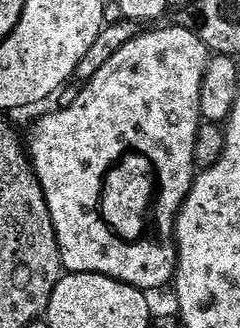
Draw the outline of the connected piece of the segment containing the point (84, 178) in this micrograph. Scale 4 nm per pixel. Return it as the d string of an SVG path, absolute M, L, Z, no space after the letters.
M171 24L163 30L154 30L158 28L150 28L147 32L139 32L132 40L128 40L128 44L124 44L124 48L120 48L120 52L116 52L116 56L112 56L112 60L108 60L108 64L104 64L104 68L100 68L100 72L96 72L96 76L92 76L92 80L85 83L81 87L82 91L67 104L63 110L58 110L55 114L46 114L34 127L30 130L30 138L25 139L24 145L30 155L30 165L34 168L34 174L38 177L38 183L42 185L44 192L44 200L48 204L48 212L52 216L52 224L56 228L56 240L58 247L62 253L62 268L67 274L103 274L109 278L120 280L129 286L135 286L137 290L143 292L151 292L150 290L158 290L161 286L169 287L174 281L174 270L178 267L178 244L174 241L174 222L178 219L178 209L184 204L184 200L188 196L188 192L194 187L196 177L196 169L194 170L194 153L198 150L198 129L204 126L204 119L201 114L201 84L204 80L206 65L210 62L212 54L206 49L206 45L194 35L192 30L186 30L183 26Z

